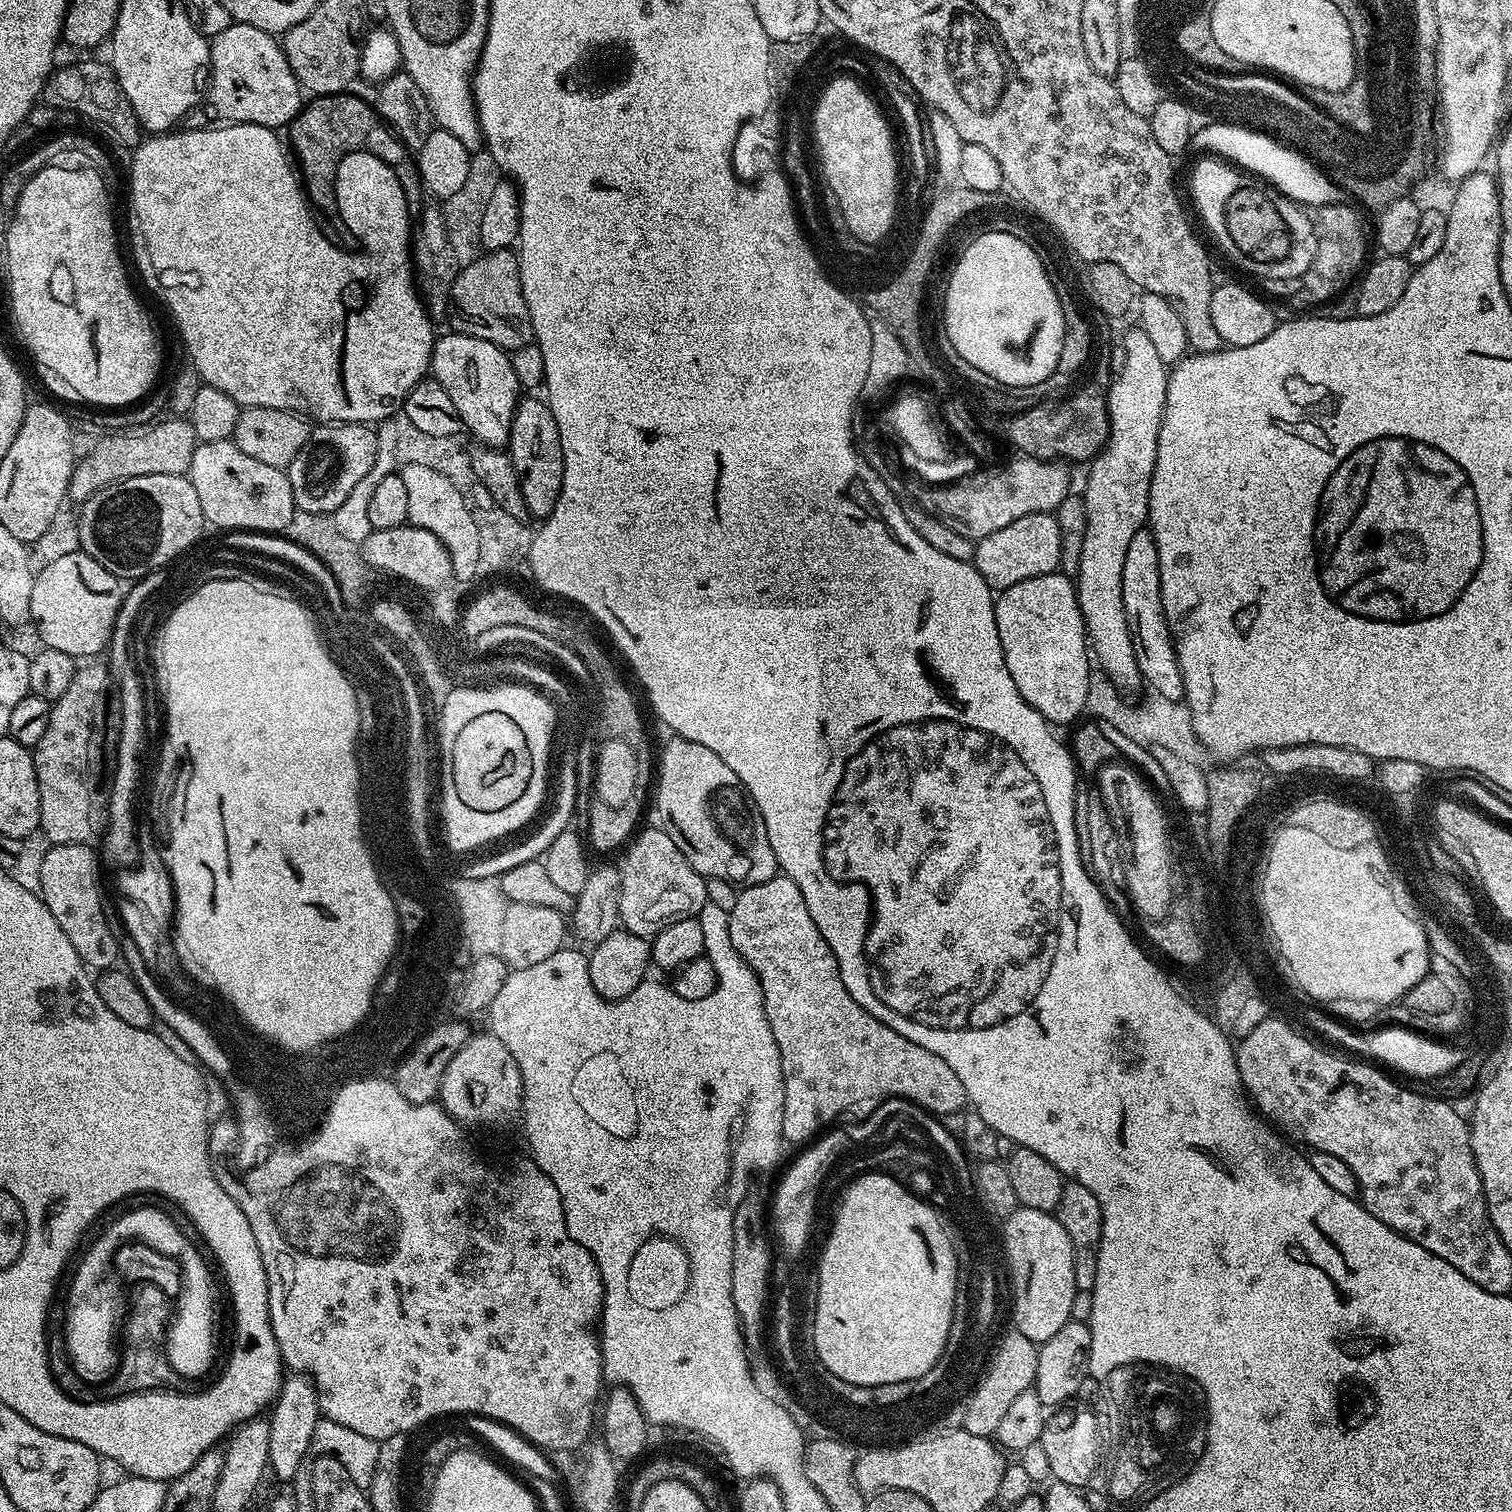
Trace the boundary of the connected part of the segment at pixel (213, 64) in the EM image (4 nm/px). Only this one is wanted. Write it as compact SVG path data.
M233 23L222 34L210 40L210 83L206 88L206 100L221 116L221 121L229 124L257 124L273 130L283 129L291 125L292 120L302 107L302 89L298 78L294 78L294 70L290 70L290 62L286 62L281 41L273 33L258 30L258 26L246 26Z

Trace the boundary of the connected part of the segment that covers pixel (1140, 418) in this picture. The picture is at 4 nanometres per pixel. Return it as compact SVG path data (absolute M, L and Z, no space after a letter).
M1132 326L1125 331L1122 336L1122 345L1126 350L1126 363L1122 374L1118 374L1108 386L1108 441L1104 443L1103 450L1094 457L1087 465L1088 481L1084 484L1082 495L1084 505L1086 506L1086 538L1082 541L1082 562L1078 562L1078 570L1074 577L1076 585L1076 597L1078 598L1078 606L1082 610L1082 618L1084 619L1084 629L1088 631L1088 643L1090 645L1091 655L1094 657L1101 669L1109 676L1110 682L1116 685L1117 689L1125 690L1124 688L1141 687L1140 671L1138 670L1138 658L1134 658L1134 642L1130 638L1130 630L1126 622L1126 610L1122 606L1122 566L1126 562L1126 549L1130 547L1130 538L1134 538L1134 534L1138 534L1148 523L1148 499L1150 498L1150 482L1154 474L1154 462L1158 458L1158 430L1162 426L1162 414L1166 406L1166 390L1168 389L1168 373L1169 365L1162 362L1162 358L1154 345L1150 342L1150 337L1144 333L1138 326Z

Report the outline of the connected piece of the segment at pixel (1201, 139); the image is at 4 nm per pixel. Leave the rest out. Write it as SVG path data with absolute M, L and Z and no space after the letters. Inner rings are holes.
M1214 126L1198 134L1198 146L1215 157L1232 163L1244 171L1273 184L1285 196L1291 197L1297 203L1304 206L1320 207L1324 204L1334 204L1334 198L1340 196L1336 188L1332 188L1324 178L1310 170L1310 167L1290 152L1286 152L1286 144L1276 138L1269 141L1262 136L1248 134L1238 128L1226 128L1226 126Z

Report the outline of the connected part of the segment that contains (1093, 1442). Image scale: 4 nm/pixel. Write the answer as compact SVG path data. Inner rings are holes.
M1079 1402L1057 1407L1053 1412L1056 1413L1045 1419L1039 1442L1050 1462L1052 1480L1077 1490L1087 1489L1096 1472L1096 1463L1100 1460L1101 1421L1091 1408Z

